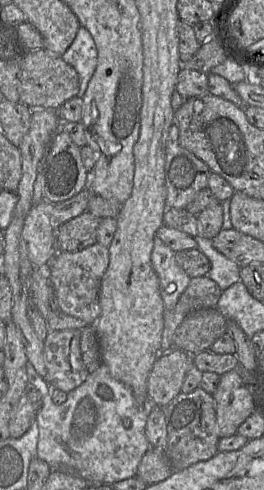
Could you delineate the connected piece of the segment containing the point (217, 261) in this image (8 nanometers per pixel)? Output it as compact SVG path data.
M198 235L195 239L197 249L210 261L211 267L207 276L215 281L222 291L240 281L240 267L216 250L212 240L201 235Z

